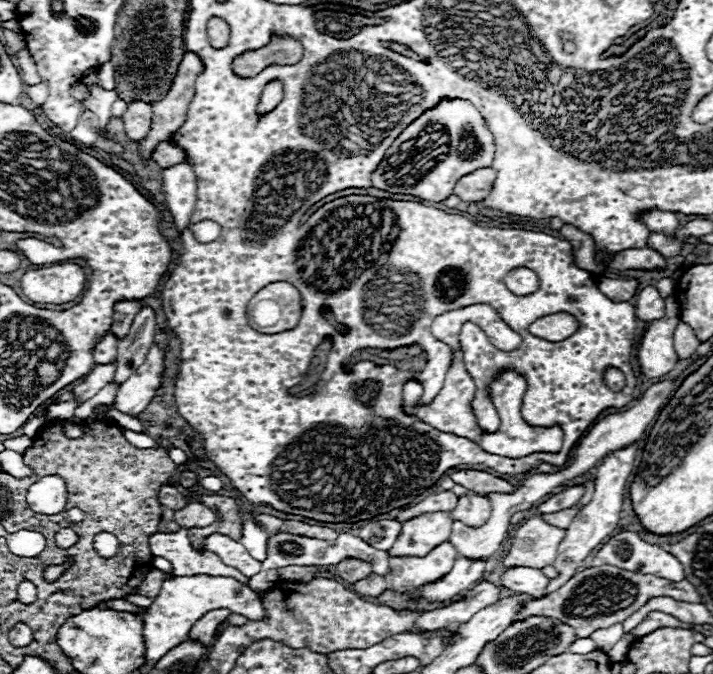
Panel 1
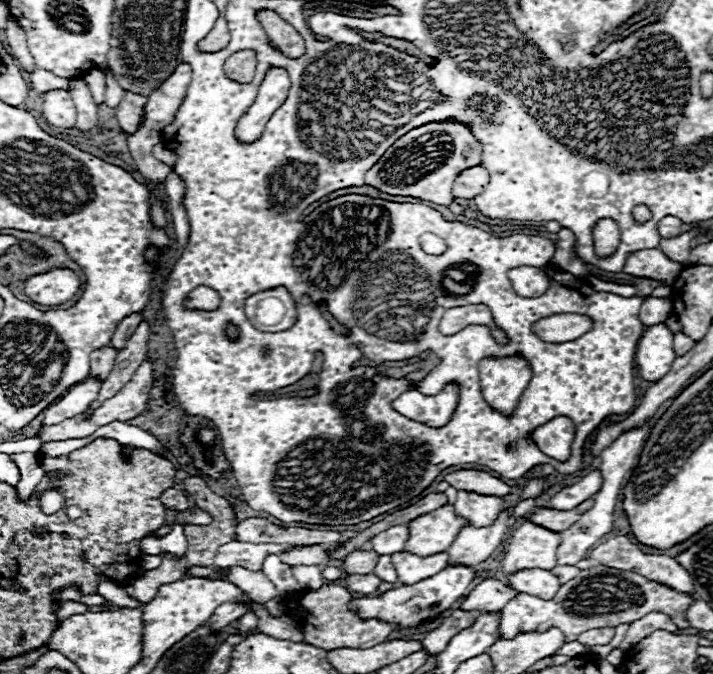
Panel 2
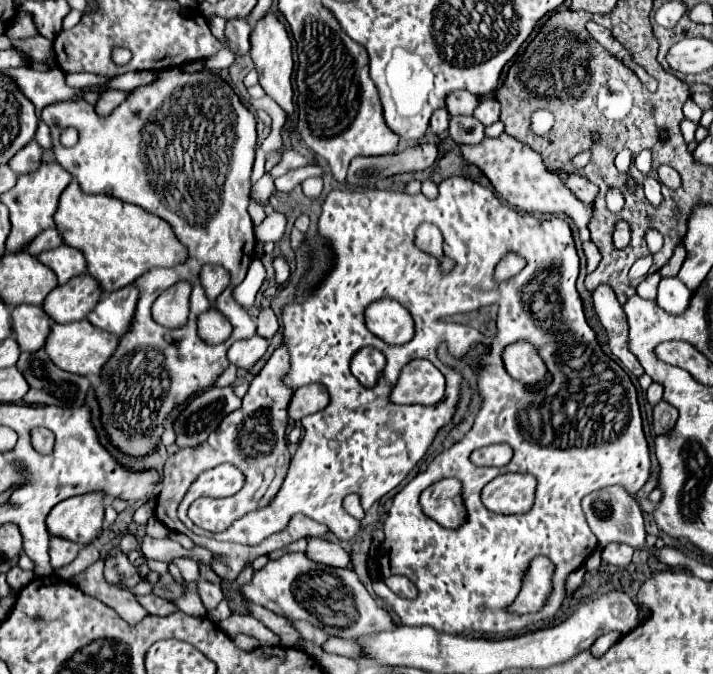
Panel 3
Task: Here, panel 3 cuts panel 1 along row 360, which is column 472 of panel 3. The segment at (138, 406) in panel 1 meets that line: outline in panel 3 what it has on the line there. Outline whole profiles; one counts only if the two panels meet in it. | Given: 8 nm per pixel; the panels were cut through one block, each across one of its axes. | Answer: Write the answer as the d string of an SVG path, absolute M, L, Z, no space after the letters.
M502 132L498 138L484 138L480 144L460 144L462 156L470 162L476 164L486 178L492 182L494 190L514 208L524 210L524 212L534 212L534 214L564 214L578 228L584 228L590 220L592 208L582 204L564 184L562 176L558 172L546 170L542 158L538 152L534 152L530 146L518 142L516 138L508 136Z

